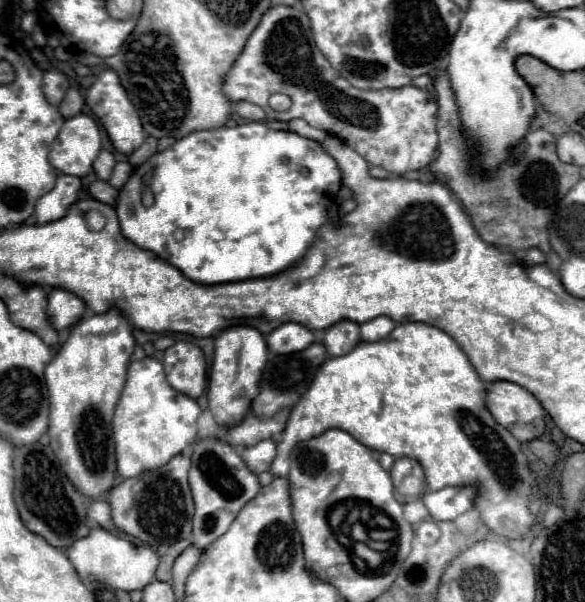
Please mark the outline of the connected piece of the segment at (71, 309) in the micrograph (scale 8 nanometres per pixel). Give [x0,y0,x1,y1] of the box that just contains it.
[48,288,84,332]

